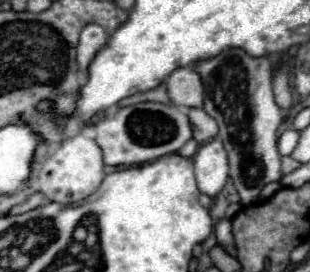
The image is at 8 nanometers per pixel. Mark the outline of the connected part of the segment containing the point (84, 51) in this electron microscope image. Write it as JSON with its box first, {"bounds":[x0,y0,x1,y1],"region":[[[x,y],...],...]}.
{"bounds":[78,24,108,74],"region":[[[86,24],[84,30],[80,32],[80,42],[78,42],[78,64],[82,72],[86,74],[88,64],[92,62],[94,54],[106,44],[108,34],[100,24]]]}

